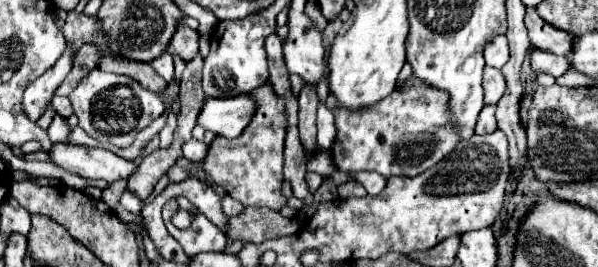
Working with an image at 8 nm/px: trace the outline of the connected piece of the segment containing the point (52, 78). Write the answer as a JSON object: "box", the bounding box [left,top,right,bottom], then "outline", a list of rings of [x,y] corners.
{"box":[24,43,76,121],"outline":[[[68,43],[64,55],[56,61],[56,65],[50,67],[44,75],[40,75],[34,83],[28,85],[28,89],[24,93],[24,111],[26,111],[26,115],[32,121],[38,121],[44,115],[44,111],[46,111],[46,107],[48,107],[54,91],[56,91],[56,87],[70,73],[74,53],[76,53],[74,47]]]}

